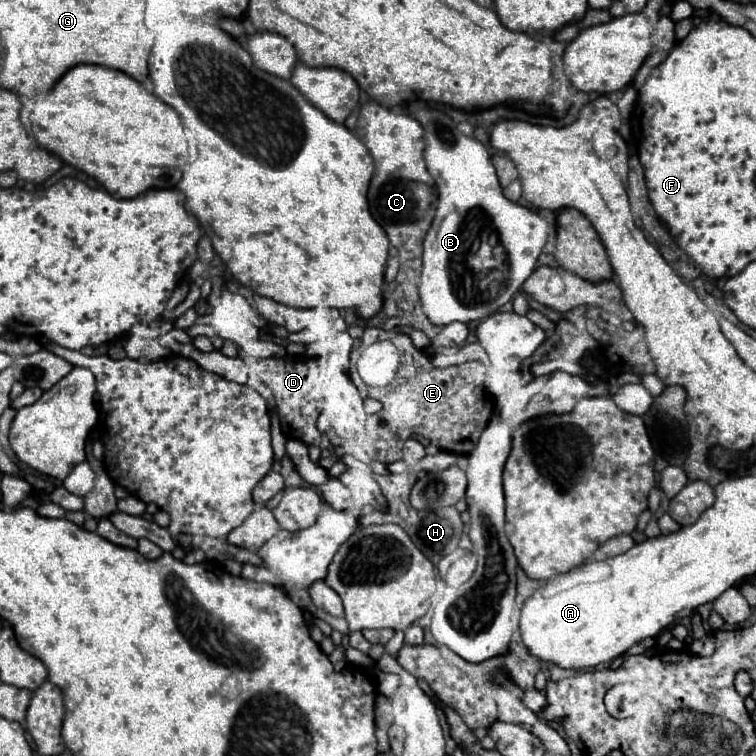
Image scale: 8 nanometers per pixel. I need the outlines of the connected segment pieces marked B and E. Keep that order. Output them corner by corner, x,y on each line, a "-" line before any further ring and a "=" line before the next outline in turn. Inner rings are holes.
410,98
408,110
426,130
424,158
438,186
438,208
424,238
424,266
418,282
422,308
436,326
482,320
512,300
522,282
532,274
548,242
550,224
538,212
504,196
504,188
482,142
458,132
446,114
428,108
424,100
-
482,240
490,240
494,266
480,256
=
400,328
402,332
385,332
385,339
380,339
377,342
386,342
390,340
396,348
398,348
398,370
396,370
396,376
394,380
388,384
388,386
368,386
364,380
364,387
362,390
362,398
374,398
382,404
382,410
380,410
380,418
386,422
386,426
398,434
398,438
402,440
408,440
412,434
424,434
424,438
428,438
432,442
432,446
440,448
440,450
448,450
452,454
470,454
476,444
478,444
478,438
482,434
482,430
488,426
488,422
494,414
494,408
496,408
496,402
494,402
494,396
488,392
488,388
484,386
484,372
480,370
478,362
466,362
466,364
460,364
460,366
450,366
450,368
436,368
416,346
426,346
430,344
432,340
420,332
420,330
414,330
414,328

